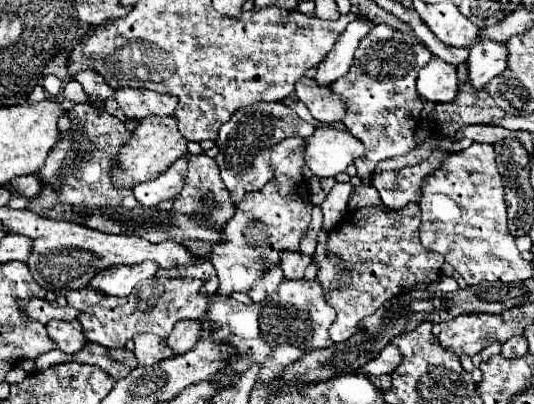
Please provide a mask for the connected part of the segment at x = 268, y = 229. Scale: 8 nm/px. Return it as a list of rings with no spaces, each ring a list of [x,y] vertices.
[[[291,137],[291,139],[277,143],[275,149],[271,151],[271,163],[275,169],[273,179],[261,191],[253,191],[251,195],[245,195],[245,199],[235,207],[235,215],[231,217],[231,221],[225,225],[225,231],[223,231],[223,235],[227,235],[227,243],[215,243],[211,257],[209,257],[217,269],[219,295],[229,295],[233,291],[247,293],[263,277],[265,267],[269,267],[271,263],[279,263],[281,251],[285,249],[299,251],[299,239],[305,235],[305,229],[311,221],[311,209],[313,209],[307,183],[301,173],[303,163],[305,163],[303,149],[305,149],[305,139],[299,139],[299,137]]]

